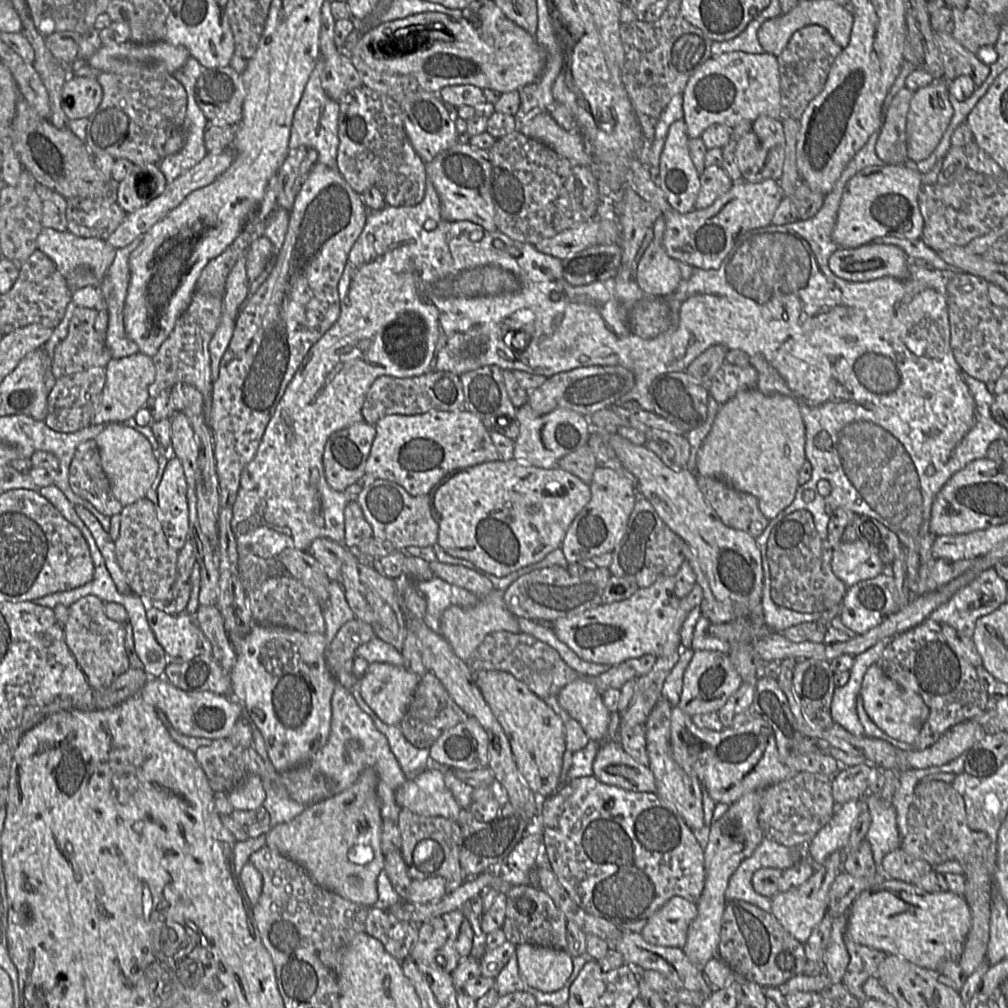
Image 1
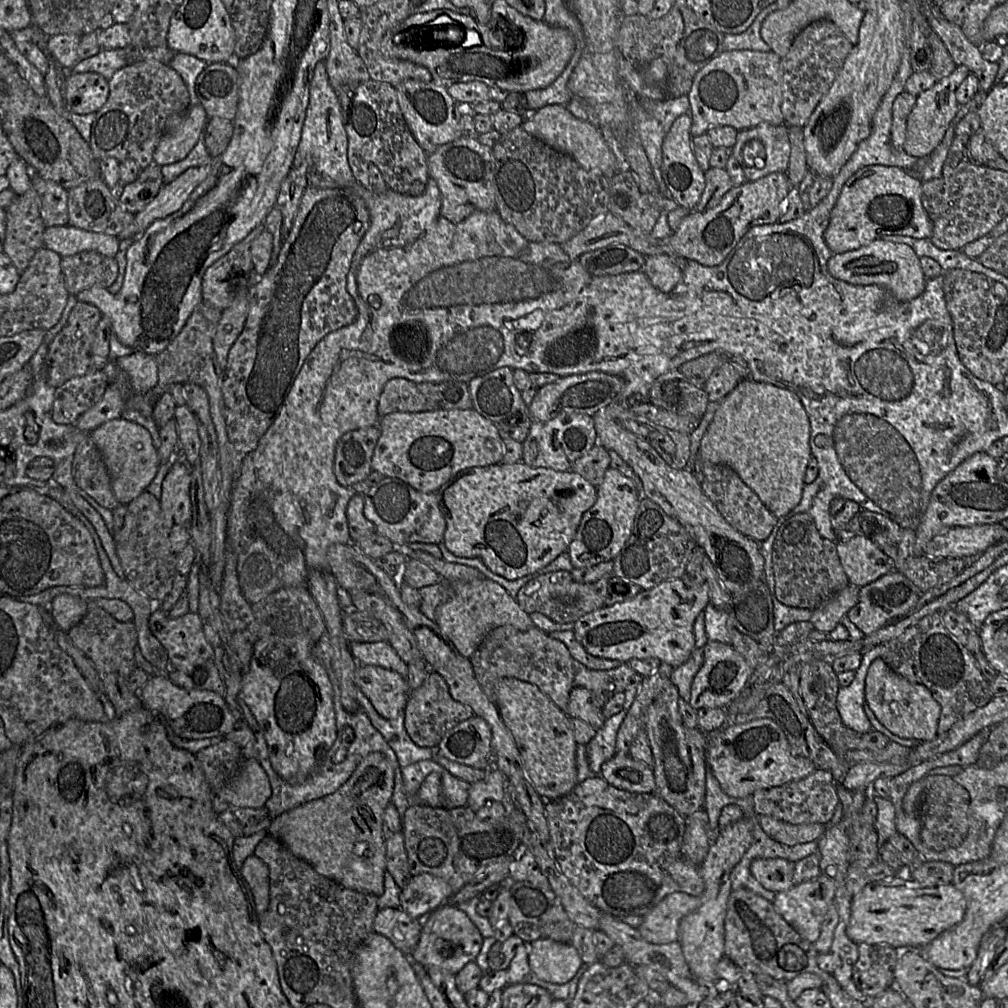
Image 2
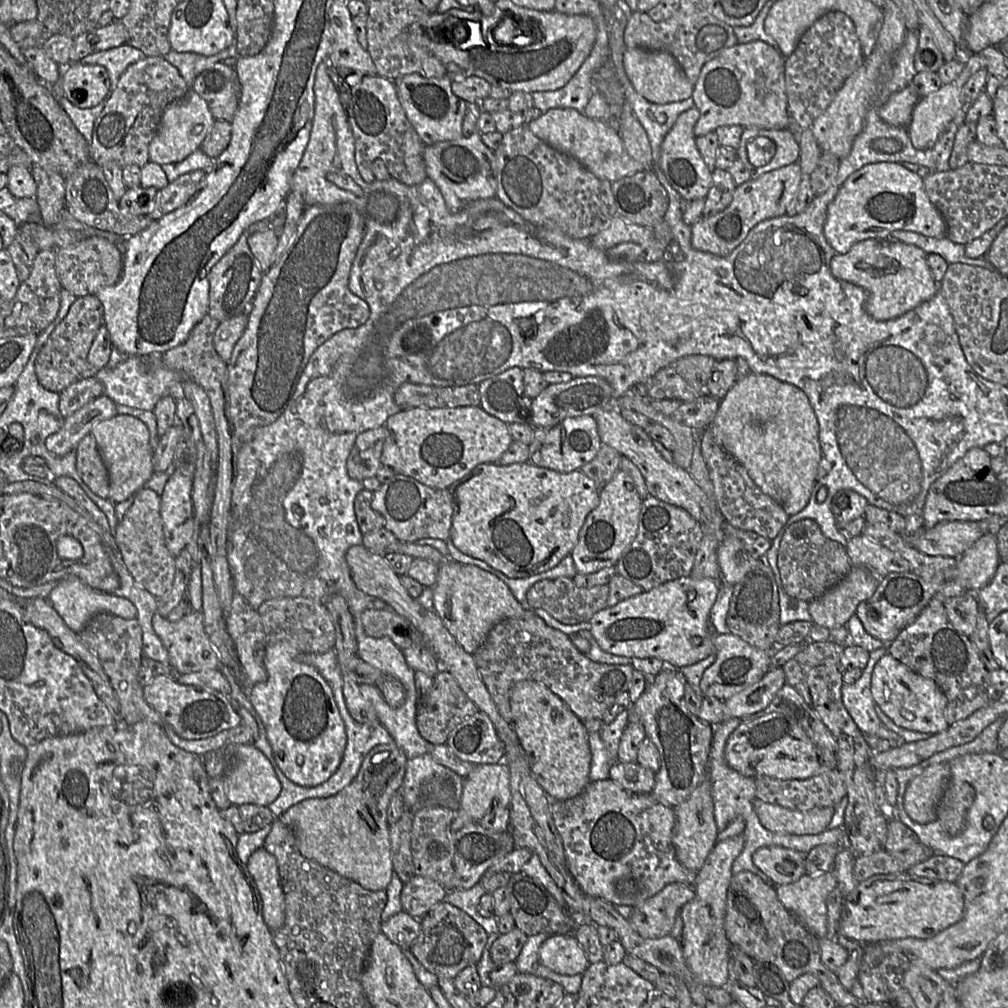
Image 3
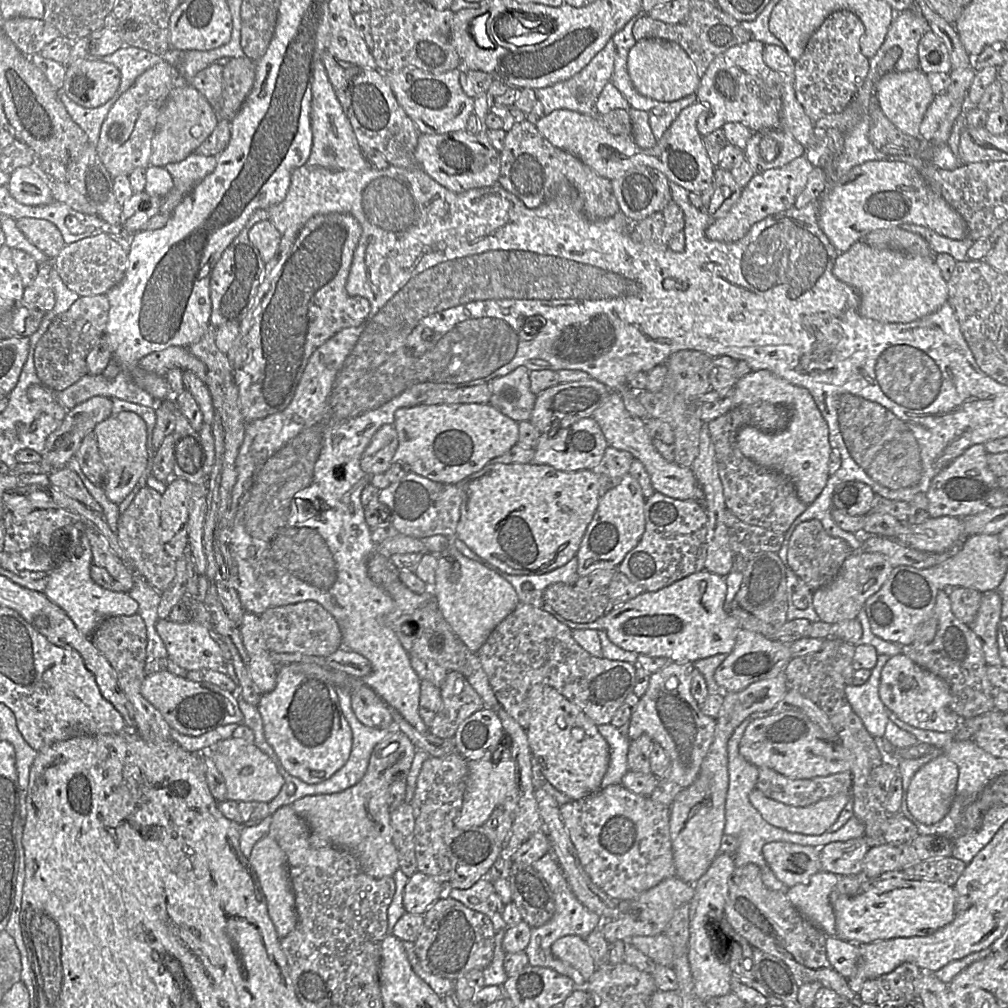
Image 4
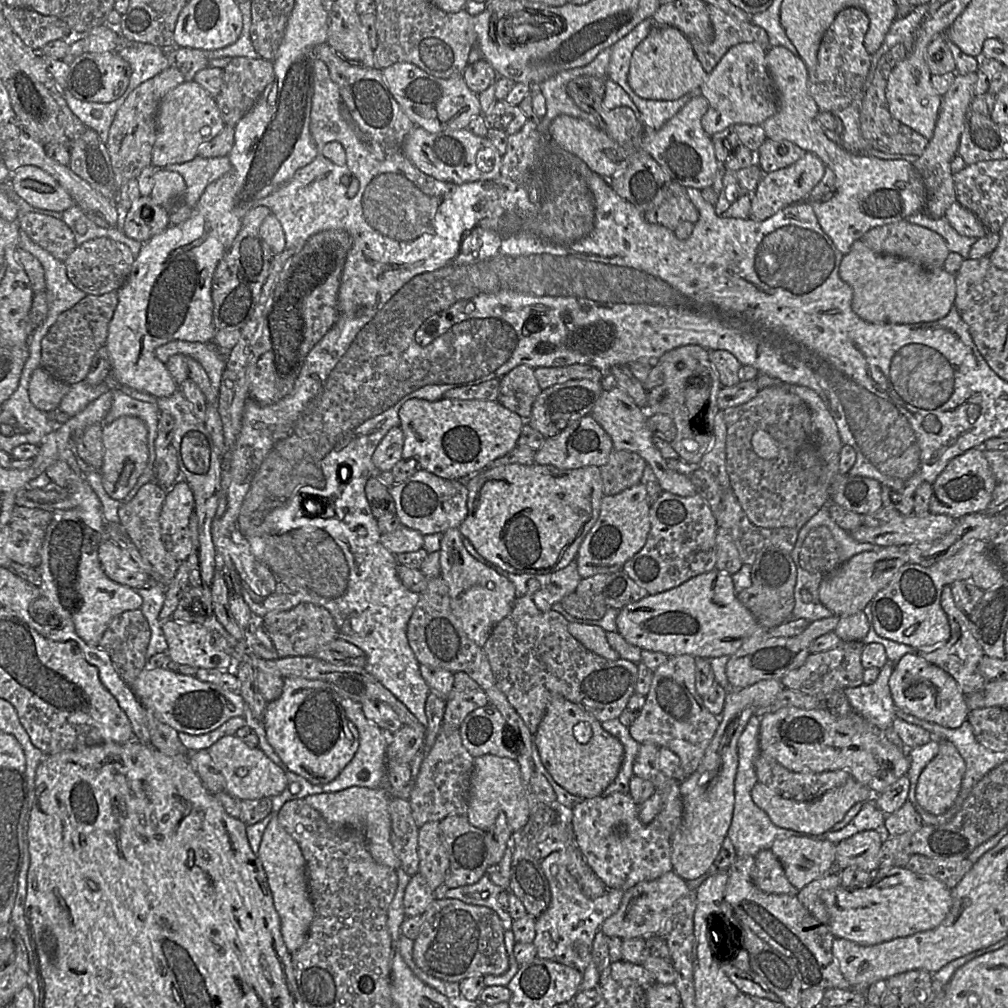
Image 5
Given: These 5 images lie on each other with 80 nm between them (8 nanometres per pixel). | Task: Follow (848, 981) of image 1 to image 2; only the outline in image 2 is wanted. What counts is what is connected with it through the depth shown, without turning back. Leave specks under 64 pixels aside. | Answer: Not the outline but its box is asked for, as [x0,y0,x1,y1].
[852,944,902,1000]

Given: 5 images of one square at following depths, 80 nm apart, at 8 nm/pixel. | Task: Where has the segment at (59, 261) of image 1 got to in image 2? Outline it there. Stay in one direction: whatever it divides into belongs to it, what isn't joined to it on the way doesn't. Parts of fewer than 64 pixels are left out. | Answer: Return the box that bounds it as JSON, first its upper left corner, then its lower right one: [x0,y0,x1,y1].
[43,224,119,258]

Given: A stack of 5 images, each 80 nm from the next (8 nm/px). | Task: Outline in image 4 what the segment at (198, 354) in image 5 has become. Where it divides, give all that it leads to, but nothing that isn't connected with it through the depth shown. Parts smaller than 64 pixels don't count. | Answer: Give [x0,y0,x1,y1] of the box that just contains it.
[139,346,206,382]

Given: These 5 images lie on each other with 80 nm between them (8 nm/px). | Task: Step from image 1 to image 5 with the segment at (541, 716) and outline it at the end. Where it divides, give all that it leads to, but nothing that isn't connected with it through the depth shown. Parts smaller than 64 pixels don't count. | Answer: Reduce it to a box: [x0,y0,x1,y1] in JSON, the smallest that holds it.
[533,696,624,799]

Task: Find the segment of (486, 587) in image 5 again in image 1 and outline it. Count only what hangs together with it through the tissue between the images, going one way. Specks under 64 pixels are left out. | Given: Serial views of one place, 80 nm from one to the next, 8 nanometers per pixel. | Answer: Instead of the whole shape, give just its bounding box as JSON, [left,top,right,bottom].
[441,587,520,662]

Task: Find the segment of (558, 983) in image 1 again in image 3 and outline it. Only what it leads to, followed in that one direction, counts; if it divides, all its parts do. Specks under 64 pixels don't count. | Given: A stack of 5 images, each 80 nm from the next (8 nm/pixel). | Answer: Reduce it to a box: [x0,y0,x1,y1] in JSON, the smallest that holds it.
[539,934,590,975]

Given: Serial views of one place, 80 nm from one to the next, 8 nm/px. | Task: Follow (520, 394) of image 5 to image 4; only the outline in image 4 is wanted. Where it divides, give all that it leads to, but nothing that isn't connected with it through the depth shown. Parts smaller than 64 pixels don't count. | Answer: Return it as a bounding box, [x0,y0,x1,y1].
[489,366,537,423]

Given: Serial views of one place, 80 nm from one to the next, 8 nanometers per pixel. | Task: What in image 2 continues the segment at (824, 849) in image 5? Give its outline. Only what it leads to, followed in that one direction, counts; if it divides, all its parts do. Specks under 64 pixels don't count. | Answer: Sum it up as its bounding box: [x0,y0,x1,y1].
[750,858,795,893]

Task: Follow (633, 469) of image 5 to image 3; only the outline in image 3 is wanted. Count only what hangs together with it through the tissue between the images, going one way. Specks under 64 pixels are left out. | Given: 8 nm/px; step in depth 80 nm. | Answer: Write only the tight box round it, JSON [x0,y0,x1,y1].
[580,444,622,489]

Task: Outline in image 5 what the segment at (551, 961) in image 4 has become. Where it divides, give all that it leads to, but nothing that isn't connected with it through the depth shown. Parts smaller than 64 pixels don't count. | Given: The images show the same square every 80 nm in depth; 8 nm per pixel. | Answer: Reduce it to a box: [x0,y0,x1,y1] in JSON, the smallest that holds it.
[532,851,624,972]

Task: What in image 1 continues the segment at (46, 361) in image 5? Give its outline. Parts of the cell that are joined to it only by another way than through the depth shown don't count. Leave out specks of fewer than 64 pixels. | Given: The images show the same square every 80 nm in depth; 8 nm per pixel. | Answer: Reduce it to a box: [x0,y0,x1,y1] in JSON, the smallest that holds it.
[51,307,112,379]

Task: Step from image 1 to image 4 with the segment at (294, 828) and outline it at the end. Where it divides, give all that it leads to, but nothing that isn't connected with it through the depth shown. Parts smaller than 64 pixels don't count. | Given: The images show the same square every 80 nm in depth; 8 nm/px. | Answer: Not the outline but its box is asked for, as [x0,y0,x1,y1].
[291,727,418,879]

